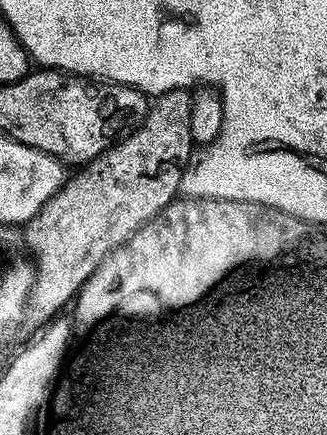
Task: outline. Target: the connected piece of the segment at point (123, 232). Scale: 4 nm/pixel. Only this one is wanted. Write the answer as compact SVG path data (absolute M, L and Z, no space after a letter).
M173 89L169 92L158 95L154 102L150 105L147 111L147 116L145 120L139 125L138 129L134 131L130 136L124 138L119 143L116 143L110 149L106 151L101 157L95 159L91 163L88 163L87 170L81 173L75 180L68 179L62 189L58 193L54 194L49 201L43 205L37 216L31 217L30 220L24 223L23 226L23 238L28 249L34 248L35 258L33 254L33 269L35 272L34 288L31 289L31 294L28 298L28 315L29 320L37 324L36 326L43 326L50 322L59 313L63 312L63 308L67 307L74 301L74 298L79 293L79 290L89 276L93 274L100 267L100 264L105 260L105 256L111 254L121 244L125 244L127 240L131 239L135 232L139 231L145 223L149 223L152 219L156 218L161 211L166 210L167 206L173 202L179 194L179 188L181 180L183 179L184 172L190 165L195 145L192 140L192 129L189 128L190 117L192 115L192 93L188 90Z

